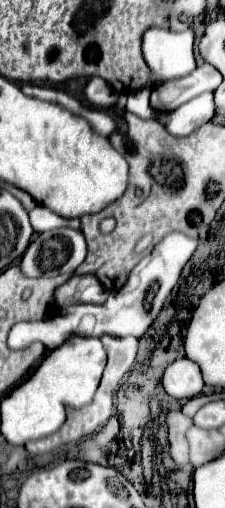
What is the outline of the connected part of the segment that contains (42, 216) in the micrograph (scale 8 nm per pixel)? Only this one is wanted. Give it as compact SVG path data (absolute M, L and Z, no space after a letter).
M37 205L35 209L31 209L29 215L31 215L31 225L33 225L35 233L49 231L49 229L57 229L57 227L79 229L79 219L67 219L67 217L61 217L61 215L57 215L57 213L53 213L51 209L43 207L43 205Z

